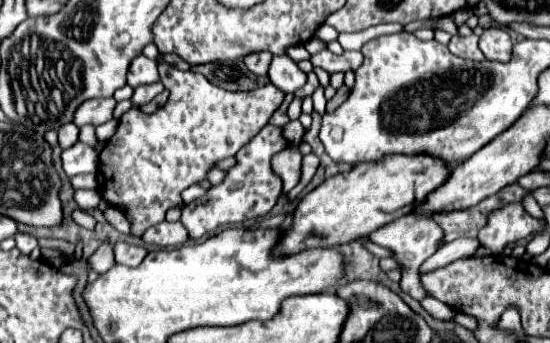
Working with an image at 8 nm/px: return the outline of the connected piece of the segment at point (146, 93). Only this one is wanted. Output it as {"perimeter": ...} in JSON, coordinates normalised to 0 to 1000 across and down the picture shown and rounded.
{"perimeter":[[[287,236],[287,242],[273,242],[273,248],[255,248],[244,259],[244,277],[240,277],[240,300],[244,306],[265,306],[269,294],[276,294],[291,265],[298,259],[298,248]]]}

